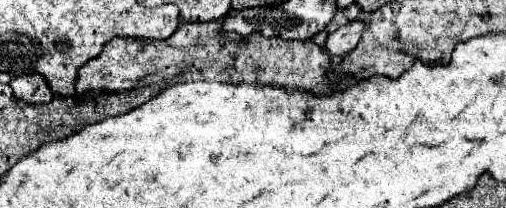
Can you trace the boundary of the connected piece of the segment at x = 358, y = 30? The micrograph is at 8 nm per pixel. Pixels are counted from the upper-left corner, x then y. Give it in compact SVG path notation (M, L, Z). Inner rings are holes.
M352 20L352 22L340 26L336 32L332 32L328 36L326 50L332 56L344 56L344 54L348 54L350 50L356 48L356 44L362 38L364 30L366 30L366 22L360 22L360 20Z

